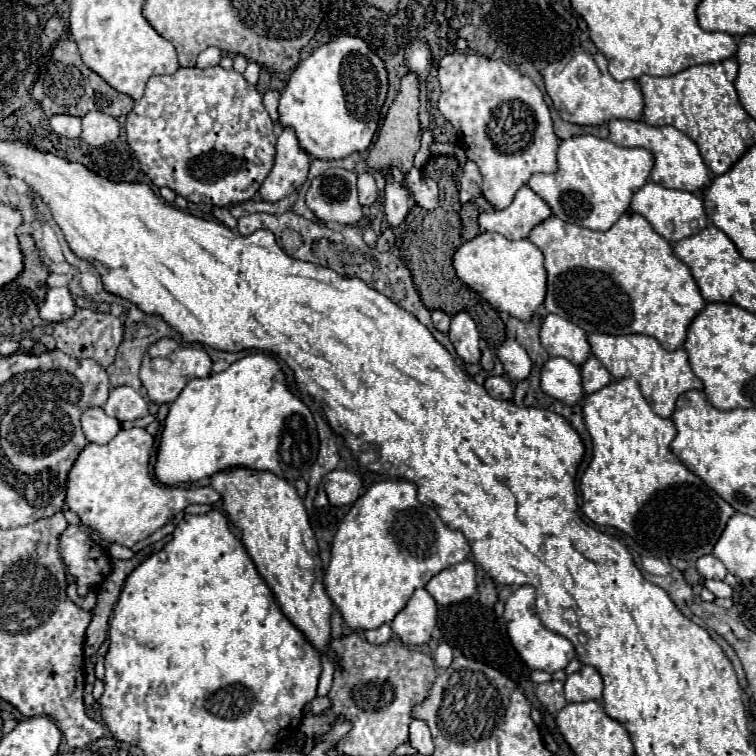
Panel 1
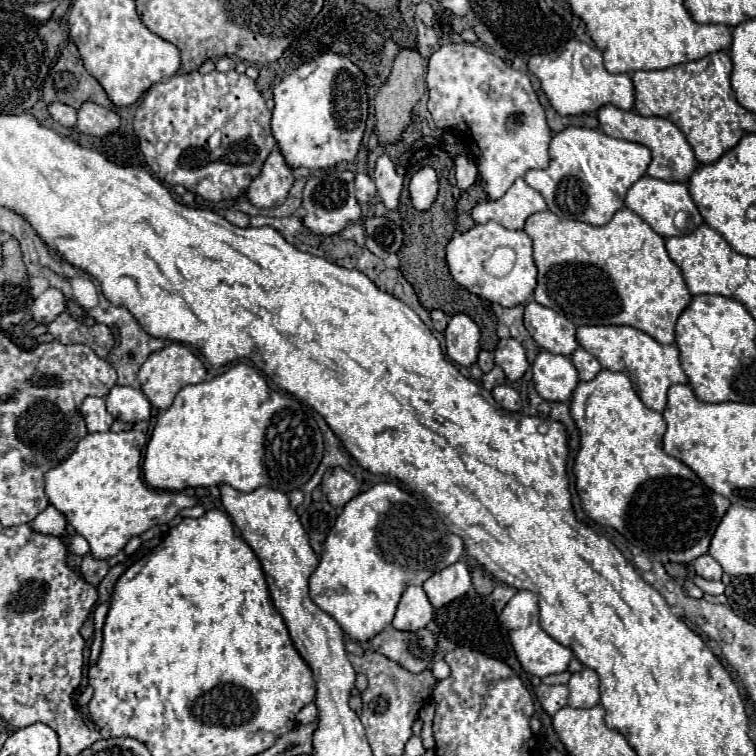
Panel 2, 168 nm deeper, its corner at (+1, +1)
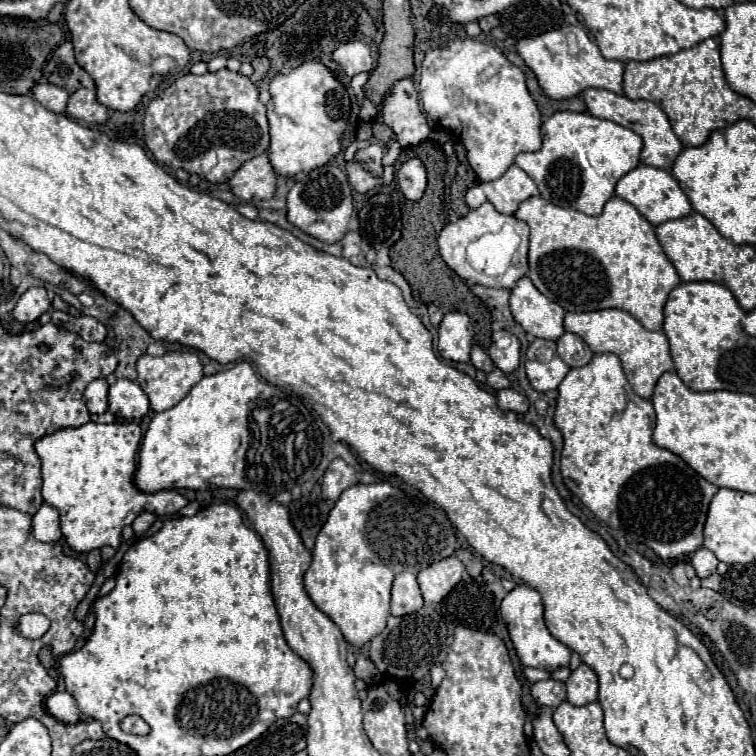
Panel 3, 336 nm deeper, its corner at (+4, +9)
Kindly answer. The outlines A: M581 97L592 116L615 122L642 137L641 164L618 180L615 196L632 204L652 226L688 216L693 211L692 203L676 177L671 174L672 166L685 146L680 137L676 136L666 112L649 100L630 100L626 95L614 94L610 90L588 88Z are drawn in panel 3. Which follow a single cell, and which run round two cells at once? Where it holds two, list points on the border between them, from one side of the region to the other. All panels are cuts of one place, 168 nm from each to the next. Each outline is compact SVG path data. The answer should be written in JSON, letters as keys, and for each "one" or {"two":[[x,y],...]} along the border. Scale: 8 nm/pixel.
{"A":{"two":[[641,163],[656,167],[670,171]]}}

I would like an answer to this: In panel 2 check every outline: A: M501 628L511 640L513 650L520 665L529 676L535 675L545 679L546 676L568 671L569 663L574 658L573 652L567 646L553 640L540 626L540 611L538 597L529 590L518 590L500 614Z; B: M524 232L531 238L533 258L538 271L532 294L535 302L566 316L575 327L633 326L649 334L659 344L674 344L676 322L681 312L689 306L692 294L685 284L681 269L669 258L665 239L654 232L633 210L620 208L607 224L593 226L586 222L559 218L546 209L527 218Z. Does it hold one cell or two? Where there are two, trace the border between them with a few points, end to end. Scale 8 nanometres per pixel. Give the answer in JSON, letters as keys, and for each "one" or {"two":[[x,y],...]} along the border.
{"A":"one","B":"one"}

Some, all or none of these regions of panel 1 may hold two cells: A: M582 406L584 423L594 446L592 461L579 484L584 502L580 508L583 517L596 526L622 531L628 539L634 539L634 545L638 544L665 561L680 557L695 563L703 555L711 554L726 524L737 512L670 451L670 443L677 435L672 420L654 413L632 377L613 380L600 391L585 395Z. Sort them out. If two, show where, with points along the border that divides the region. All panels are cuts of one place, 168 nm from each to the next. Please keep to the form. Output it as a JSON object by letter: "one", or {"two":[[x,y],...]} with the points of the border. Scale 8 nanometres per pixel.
{"A":"one"}

